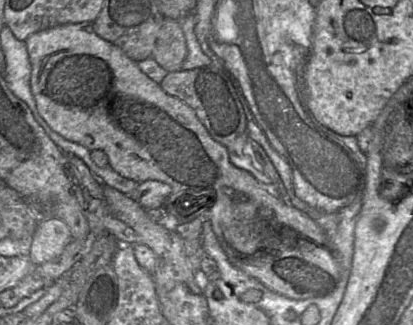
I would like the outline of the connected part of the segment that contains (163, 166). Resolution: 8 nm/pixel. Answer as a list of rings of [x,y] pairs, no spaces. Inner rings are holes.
[[[93,22],[79,24],[65,24],[47,28],[30,35],[26,40],[26,47],[32,67],[31,71],[31,92],[36,102],[38,113],[49,127],[66,140],[80,144],[90,151],[102,150],[109,159],[109,166],[120,175],[134,181],[145,182],[157,180],[168,184],[171,187],[171,194],[165,200],[165,205],[171,204],[174,200],[179,202],[182,209],[191,202],[209,203],[208,209],[200,216],[206,216],[211,223],[212,229],[226,253],[229,262],[245,274],[257,279],[271,291],[295,300],[322,297],[334,290],[340,277],[338,263],[332,252],[326,247],[326,234],[324,230],[310,218],[290,203],[282,200],[271,188],[260,183],[248,171],[236,167],[230,161],[225,146],[214,140],[202,122],[198,119],[194,110],[175,96],[167,94],[160,84],[153,81],[144,74],[138,67],[138,62],[128,57],[119,47],[102,39],[93,28]]]

